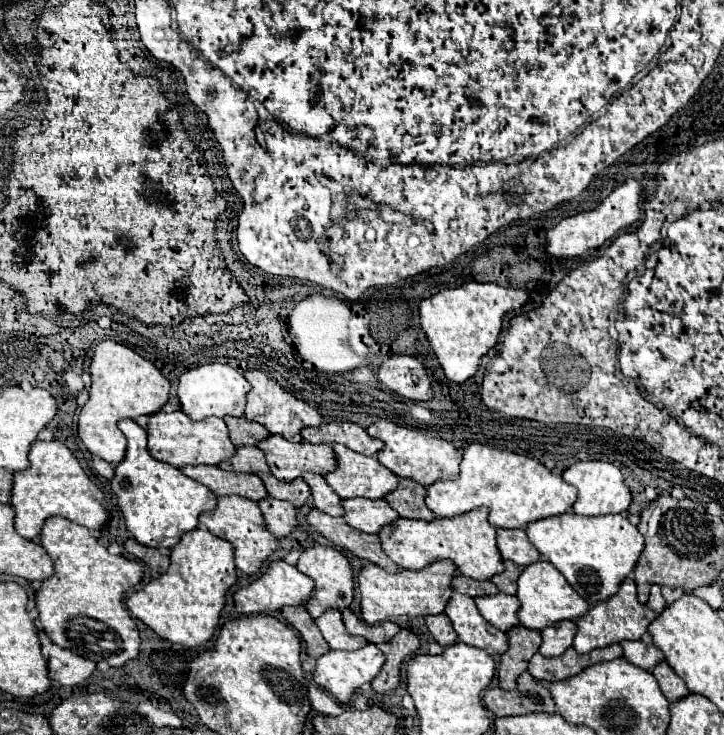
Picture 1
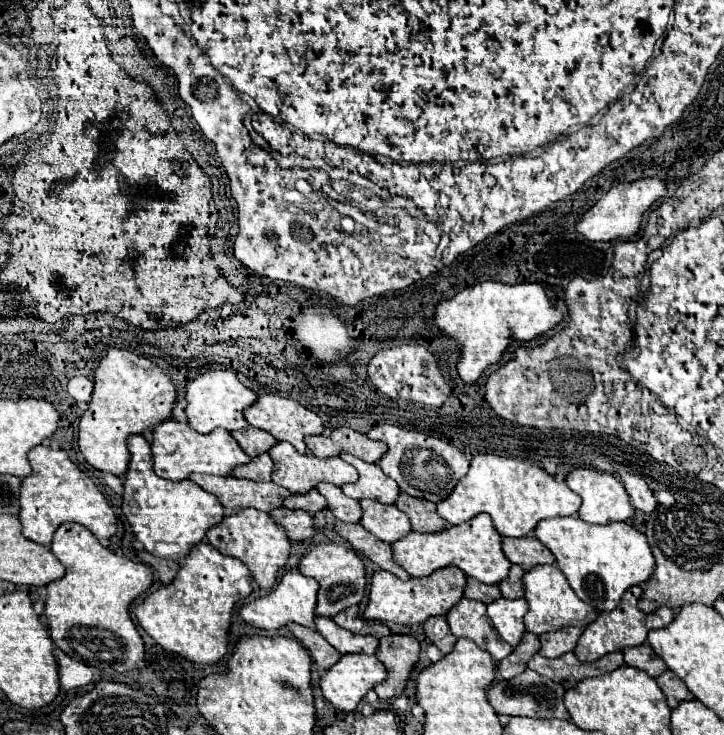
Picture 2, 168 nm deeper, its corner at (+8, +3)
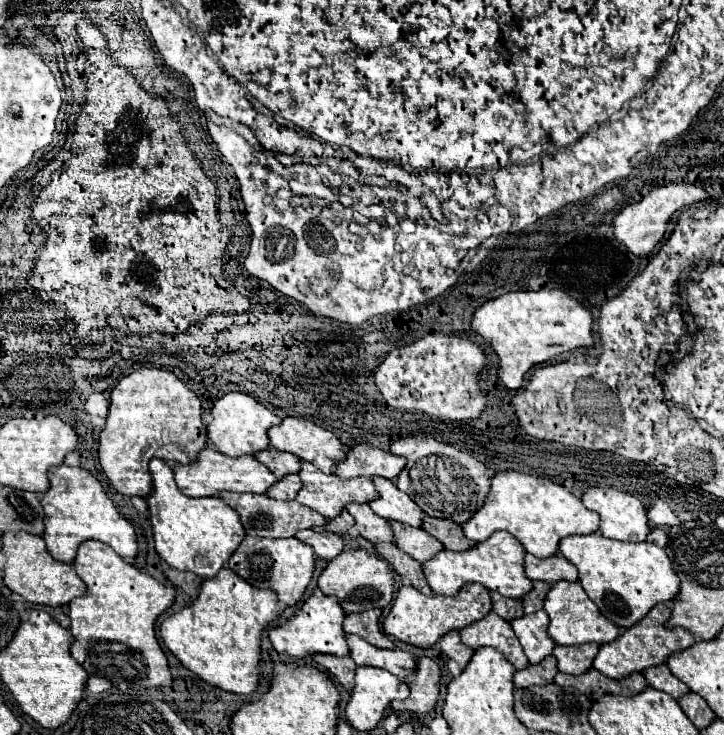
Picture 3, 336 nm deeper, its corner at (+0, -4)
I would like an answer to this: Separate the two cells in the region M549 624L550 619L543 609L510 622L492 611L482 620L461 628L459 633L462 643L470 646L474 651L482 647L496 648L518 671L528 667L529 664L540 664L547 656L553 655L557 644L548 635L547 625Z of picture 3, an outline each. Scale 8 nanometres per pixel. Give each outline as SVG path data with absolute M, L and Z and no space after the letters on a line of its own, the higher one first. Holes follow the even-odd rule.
M545 610L524 615L523 618L510 621L510 624L530 664L540 664L547 656L553 655L557 644L548 635L550 619Z
M493 611L482 620L461 628L459 633L462 643L470 646L474 651L482 647L496 648L506 656L517 671L530 664L510 622Z

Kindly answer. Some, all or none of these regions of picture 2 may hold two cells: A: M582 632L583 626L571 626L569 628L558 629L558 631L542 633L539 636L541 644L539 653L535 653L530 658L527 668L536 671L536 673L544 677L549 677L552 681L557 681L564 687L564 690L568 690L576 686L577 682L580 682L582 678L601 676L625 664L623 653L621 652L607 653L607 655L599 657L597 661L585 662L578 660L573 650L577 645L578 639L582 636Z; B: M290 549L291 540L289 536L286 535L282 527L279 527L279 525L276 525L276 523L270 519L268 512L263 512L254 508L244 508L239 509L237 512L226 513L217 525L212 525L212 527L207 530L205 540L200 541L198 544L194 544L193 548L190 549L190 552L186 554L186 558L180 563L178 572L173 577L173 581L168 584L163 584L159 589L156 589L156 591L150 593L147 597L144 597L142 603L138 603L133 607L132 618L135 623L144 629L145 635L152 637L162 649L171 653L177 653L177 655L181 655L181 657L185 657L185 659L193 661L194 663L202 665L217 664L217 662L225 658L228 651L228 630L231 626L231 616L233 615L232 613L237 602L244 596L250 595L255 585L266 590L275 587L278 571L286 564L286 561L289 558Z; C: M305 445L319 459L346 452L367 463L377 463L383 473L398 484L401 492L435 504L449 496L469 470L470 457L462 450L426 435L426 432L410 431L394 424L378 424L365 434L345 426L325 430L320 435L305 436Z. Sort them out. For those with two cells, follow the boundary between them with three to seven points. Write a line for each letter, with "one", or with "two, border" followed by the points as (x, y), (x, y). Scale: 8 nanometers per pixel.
A: two, border (572, 652), (564, 652), (557, 657), (539, 654)
B: two, border (205, 540), (220, 553), (235, 556), (249, 571), (254, 585)
C: two, border (364, 434), (372, 439), (380, 440), (386, 446), (386, 450), (377, 462)

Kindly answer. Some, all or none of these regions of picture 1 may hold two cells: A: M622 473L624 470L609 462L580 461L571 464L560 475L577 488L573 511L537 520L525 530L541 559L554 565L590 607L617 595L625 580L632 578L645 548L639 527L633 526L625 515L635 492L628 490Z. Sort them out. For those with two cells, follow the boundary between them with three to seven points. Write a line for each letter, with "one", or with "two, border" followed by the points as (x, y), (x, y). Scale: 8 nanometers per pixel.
A: two, border (572, 511), (591, 516), (604, 514), (624, 515)

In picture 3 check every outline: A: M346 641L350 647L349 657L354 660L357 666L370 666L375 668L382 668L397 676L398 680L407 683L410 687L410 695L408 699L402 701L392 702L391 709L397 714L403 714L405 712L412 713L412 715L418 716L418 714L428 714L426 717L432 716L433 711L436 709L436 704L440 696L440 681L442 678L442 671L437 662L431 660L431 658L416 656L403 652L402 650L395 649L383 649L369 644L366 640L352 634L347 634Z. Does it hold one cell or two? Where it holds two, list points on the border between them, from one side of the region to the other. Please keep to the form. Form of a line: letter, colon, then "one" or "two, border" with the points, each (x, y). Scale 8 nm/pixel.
A: two, border (417, 656), (416, 670), (408, 683)

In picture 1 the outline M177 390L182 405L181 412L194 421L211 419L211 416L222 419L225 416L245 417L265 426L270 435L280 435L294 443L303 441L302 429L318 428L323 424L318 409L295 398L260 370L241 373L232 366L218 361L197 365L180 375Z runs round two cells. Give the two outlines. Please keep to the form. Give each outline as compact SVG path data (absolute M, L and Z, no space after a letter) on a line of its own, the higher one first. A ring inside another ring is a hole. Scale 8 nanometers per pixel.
M214 361L197 365L184 374L180 375L178 381L178 398L184 412L190 420L201 421L211 419L211 416L225 418L225 416L245 417L246 397L252 385L239 372L226 363Z
M248 370L243 373L243 376L252 385L246 397L245 418L265 426L270 431L270 435L280 435L289 442L297 443L303 441L301 436L302 429L309 427L318 428L323 424L323 418L318 409L314 409L313 405L295 398L286 389L281 388L279 384L270 380L264 372Z

